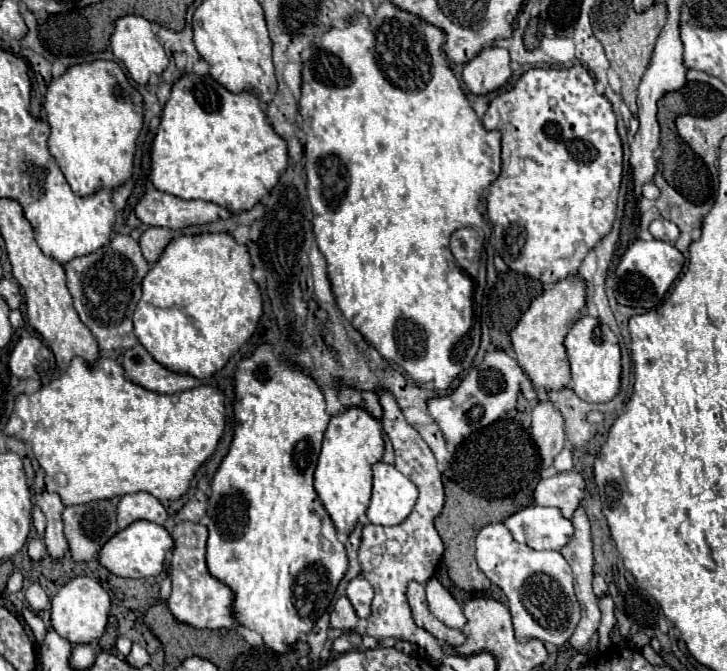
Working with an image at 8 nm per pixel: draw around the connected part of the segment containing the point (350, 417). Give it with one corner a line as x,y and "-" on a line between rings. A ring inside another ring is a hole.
350,407
346,413
330,419
330,425
324,433
318,465
314,471
314,489
338,533
350,535
358,519
366,513
372,493
372,465
382,459
382,453
382,425
364,409

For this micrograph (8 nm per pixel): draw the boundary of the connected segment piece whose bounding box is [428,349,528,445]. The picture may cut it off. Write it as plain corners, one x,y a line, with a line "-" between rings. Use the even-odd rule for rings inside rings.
488,351
482,365
472,369
452,395
436,397
428,401
428,411
442,429
448,445
460,445
474,431
494,423
500,415
516,407
520,383
526,381
526,373
516,359
510,359
506,351

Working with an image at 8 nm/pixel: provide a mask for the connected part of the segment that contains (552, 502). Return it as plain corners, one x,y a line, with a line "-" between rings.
578,471
556,473
538,481
534,501
542,507
558,507
564,517
572,517
586,495
584,477

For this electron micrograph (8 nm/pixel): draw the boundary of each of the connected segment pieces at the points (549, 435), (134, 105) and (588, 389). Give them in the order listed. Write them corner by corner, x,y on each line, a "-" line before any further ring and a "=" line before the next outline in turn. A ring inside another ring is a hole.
542,399
534,405
530,433
536,445
540,447
544,467
550,467
554,457
564,449
566,443
564,417
550,399
=
92,61
70,67
64,75
52,79
46,91
46,117
50,123
48,147
72,191
80,197
90,197
98,189
116,189
132,177
136,139
144,125
144,101
138,89
134,89
116,61
=
584,315
570,329
564,345
566,345
566,351
568,351
568,359
570,359
574,393
588,403
608,403
608,401
612,401
620,391
622,365
620,365
618,339
610,331
610,327
600,323
598,319
590,317
590,315

